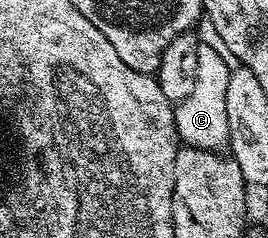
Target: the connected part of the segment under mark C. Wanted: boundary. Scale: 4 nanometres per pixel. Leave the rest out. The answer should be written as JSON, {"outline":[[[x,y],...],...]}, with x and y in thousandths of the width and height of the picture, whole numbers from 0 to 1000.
{"outline":[[[765,168],[743,172],[743,319],[728,319],[728,370],[698,420],[657,433],[646,483],[660,576],[687,609],[825,639],[854,609],[847,336],[862,277],[840,265],[843,231],[806,189],[795,193],[776,193]]]}

